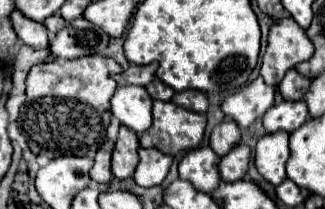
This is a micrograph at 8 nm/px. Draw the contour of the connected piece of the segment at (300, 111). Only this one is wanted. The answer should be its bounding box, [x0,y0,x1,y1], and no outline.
[262,100,308,134]

